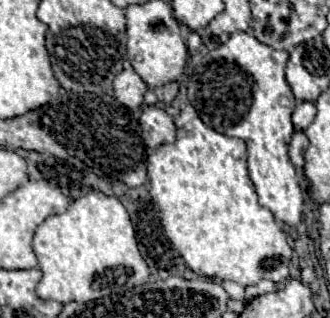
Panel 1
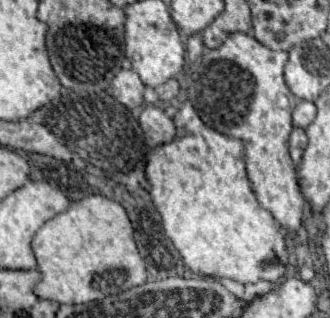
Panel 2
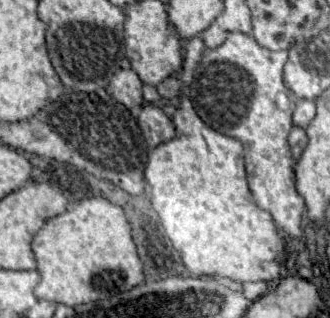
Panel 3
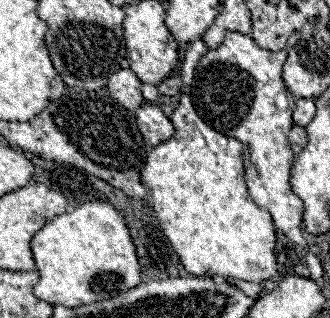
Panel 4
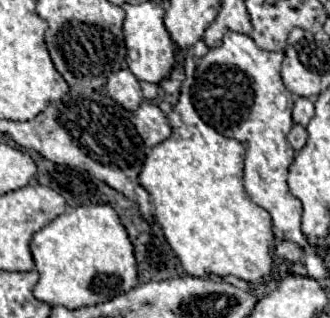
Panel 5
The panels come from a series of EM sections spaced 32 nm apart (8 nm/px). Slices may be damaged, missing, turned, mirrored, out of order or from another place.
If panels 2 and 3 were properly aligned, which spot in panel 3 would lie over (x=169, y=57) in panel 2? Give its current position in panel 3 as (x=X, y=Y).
(x=169, y=57)

